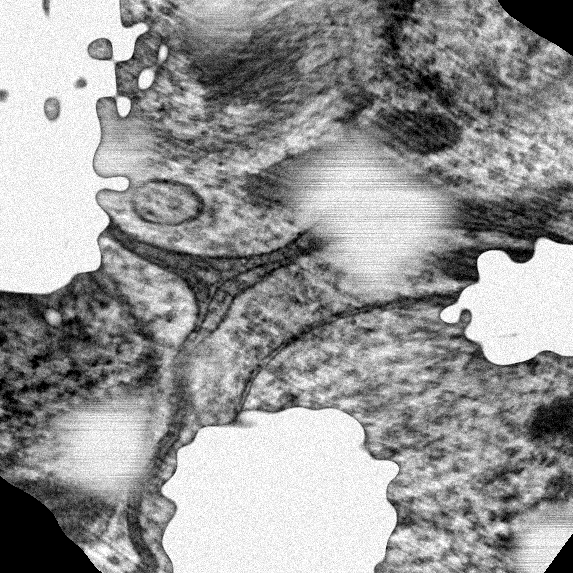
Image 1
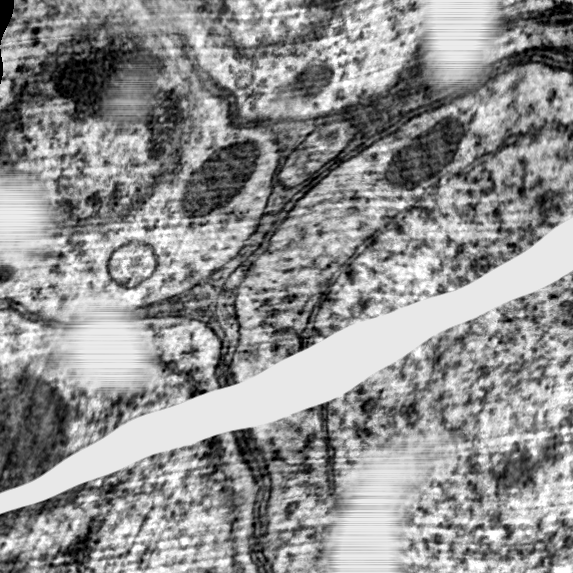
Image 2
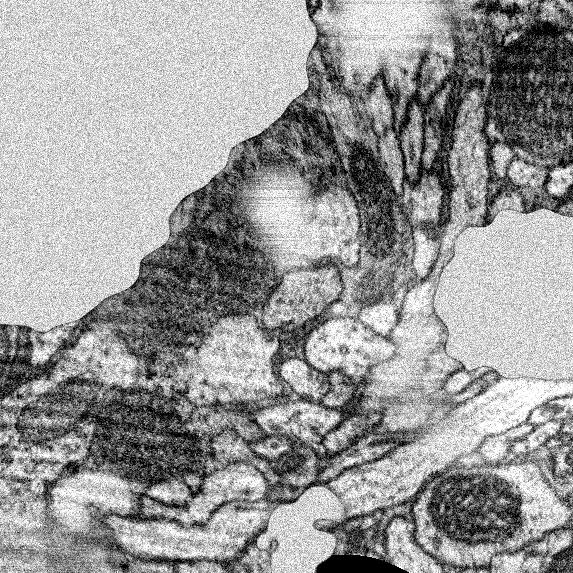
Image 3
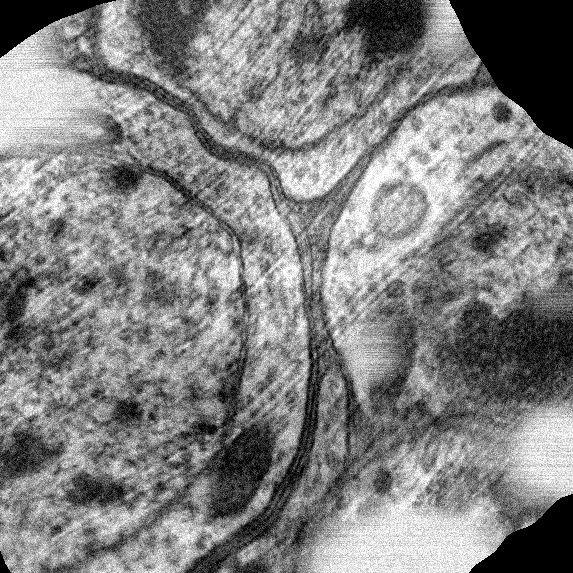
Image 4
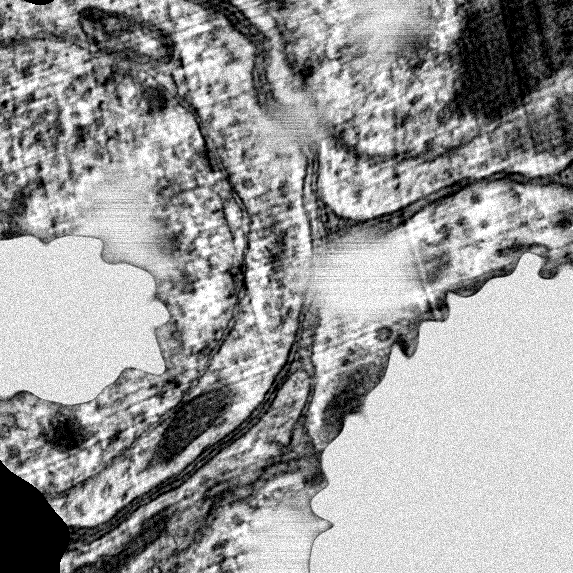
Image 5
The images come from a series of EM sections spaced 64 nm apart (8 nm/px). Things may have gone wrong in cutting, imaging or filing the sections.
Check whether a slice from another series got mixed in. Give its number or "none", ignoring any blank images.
3

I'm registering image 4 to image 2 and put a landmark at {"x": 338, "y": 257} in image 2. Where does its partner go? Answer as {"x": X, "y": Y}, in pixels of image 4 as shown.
{"x": 254, "y": 332}

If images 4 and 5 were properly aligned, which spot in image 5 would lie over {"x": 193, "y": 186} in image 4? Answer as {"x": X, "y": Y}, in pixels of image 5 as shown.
{"x": 218, "y": 136}

